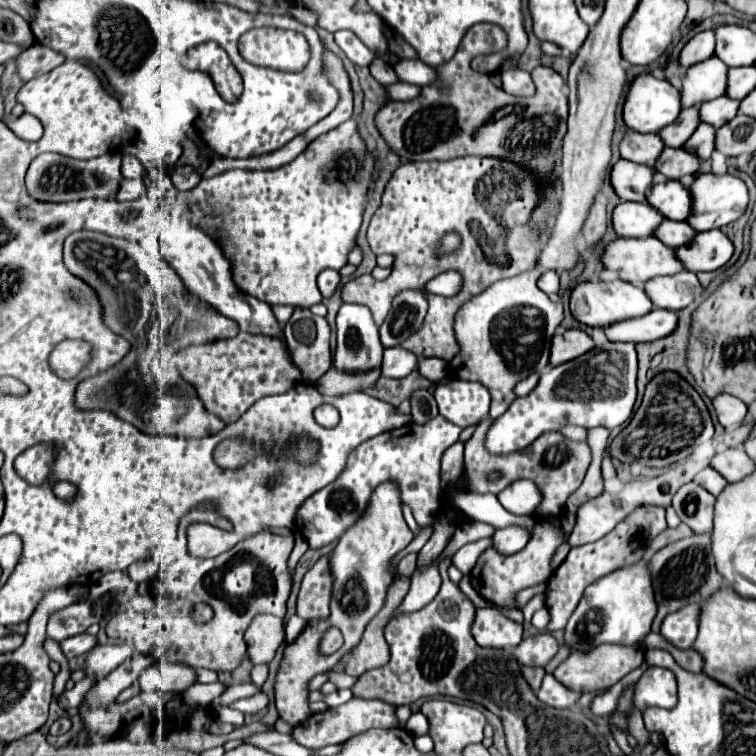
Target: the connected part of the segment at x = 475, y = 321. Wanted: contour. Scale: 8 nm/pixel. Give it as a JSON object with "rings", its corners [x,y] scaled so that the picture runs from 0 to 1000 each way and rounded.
{"rings":[[[706,354],[701,360],[690,360],[680,368],[659,370],[640,386],[624,392],[611,402],[611,407],[603,413],[601,421],[601,439],[603,450],[608,455],[608,466],[601,471],[601,476],[593,481],[593,497],[595,500],[608,500],[608,503],[622,503],[622,505],[635,505],[638,511],[646,513],[651,524],[651,537],[648,537],[648,553],[664,550],[669,540],[683,529],[680,511],[698,500],[704,492],[720,489],[725,484],[725,468],[728,468],[728,450],[738,429],[743,426],[743,402],[733,402],[712,378],[712,368],[717,365],[717,354]]]}

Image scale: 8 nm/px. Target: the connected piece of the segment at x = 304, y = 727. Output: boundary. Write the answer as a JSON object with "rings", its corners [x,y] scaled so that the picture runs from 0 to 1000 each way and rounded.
{"rings":[[[466,923],[463,929],[447,934],[447,937],[434,937],[429,942],[413,944],[405,950],[399,958],[394,958],[386,966],[386,976],[405,987],[405,989],[426,989],[434,984],[455,984],[460,976],[484,968],[489,963],[526,963],[524,947],[521,947],[521,934],[505,931],[503,926],[479,926],[479,923]]]}

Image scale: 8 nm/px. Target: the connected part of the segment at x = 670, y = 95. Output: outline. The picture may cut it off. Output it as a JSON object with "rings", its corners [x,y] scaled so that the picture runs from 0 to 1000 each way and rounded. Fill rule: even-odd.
{"rings":[[[847,98],[836,106],[825,140],[823,159],[839,175],[870,175],[881,164],[889,164],[899,151],[899,119],[884,106],[870,106],[862,98]]]}

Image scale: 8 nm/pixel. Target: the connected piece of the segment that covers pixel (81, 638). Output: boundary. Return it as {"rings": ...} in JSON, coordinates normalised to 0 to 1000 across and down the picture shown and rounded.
{"rings":[[[103,839],[103,841],[95,841],[95,844],[82,847],[82,849],[79,849],[79,857],[82,857],[82,862],[85,862],[87,870],[98,870],[98,868],[106,868],[106,865],[119,862],[127,852],[130,852],[127,841]]]}

